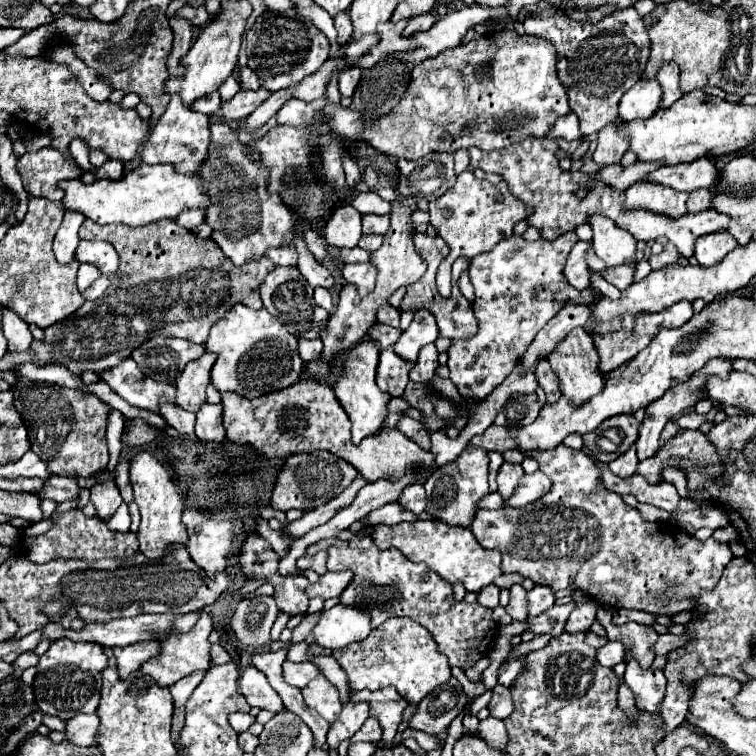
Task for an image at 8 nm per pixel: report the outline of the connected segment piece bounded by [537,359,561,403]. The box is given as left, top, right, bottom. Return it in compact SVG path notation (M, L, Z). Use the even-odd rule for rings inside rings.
M545 359L539 361L539 365L537 365L537 381L545 389L547 403L555 403L561 397L561 393L559 393L559 379L555 377L555 373L551 371L551 367L549 367L549 363Z

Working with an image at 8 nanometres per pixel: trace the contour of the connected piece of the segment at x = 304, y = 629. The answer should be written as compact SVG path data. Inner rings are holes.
M313 613L313 615L307 615L307 617L303 617L303 621L293 629L293 643L301 643L311 631L313 631L313 627L317 625L317 621L319 621L319 615L321 613Z

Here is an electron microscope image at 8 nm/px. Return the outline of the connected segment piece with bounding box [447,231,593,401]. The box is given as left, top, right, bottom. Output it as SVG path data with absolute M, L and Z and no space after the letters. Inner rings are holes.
M575 231L555 241L537 239L533 243L527 243L523 237L507 237L507 241L501 241L491 253L471 259L469 279L477 295L473 311L479 319L479 331L471 339L453 341L447 363L451 369L449 379L457 385L461 397L485 399L513 371L535 333L539 333L565 303L593 299L591 287L577 291L563 279L563 267L575 241Z

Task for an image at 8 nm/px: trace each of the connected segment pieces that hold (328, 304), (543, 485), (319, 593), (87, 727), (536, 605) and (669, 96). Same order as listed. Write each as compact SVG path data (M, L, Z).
M317 287L317 289L315 289L315 295L313 295L313 297L315 297L315 303L317 303L319 307L327 309L329 313L333 311L333 307L335 307L335 305L333 305L333 295L331 295L331 291L329 291L329 289Z
M535 471L531 475L523 475L519 479L519 485L517 485L511 501L503 501L503 507L525 507L529 503L535 503L549 489L551 489L551 481L541 471Z
M327 571L325 575L319 577L317 583L311 583L307 587L307 595L309 597L339 597L343 593L343 589L347 589L347 585L351 583L351 573L349 571L339 571L339 573L331 573Z
M75 715L65 725L65 737L75 745L93 745L95 735L99 729L99 717L97 715Z
M535 585L529 593L527 593L527 603L529 603L529 617L535 617L539 613L543 613L545 609L549 609L555 603L553 591L545 585Z
M661 65L655 79L661 83L662 88L660 107L667 108L683 97L679 89L679 67L677 65Z

